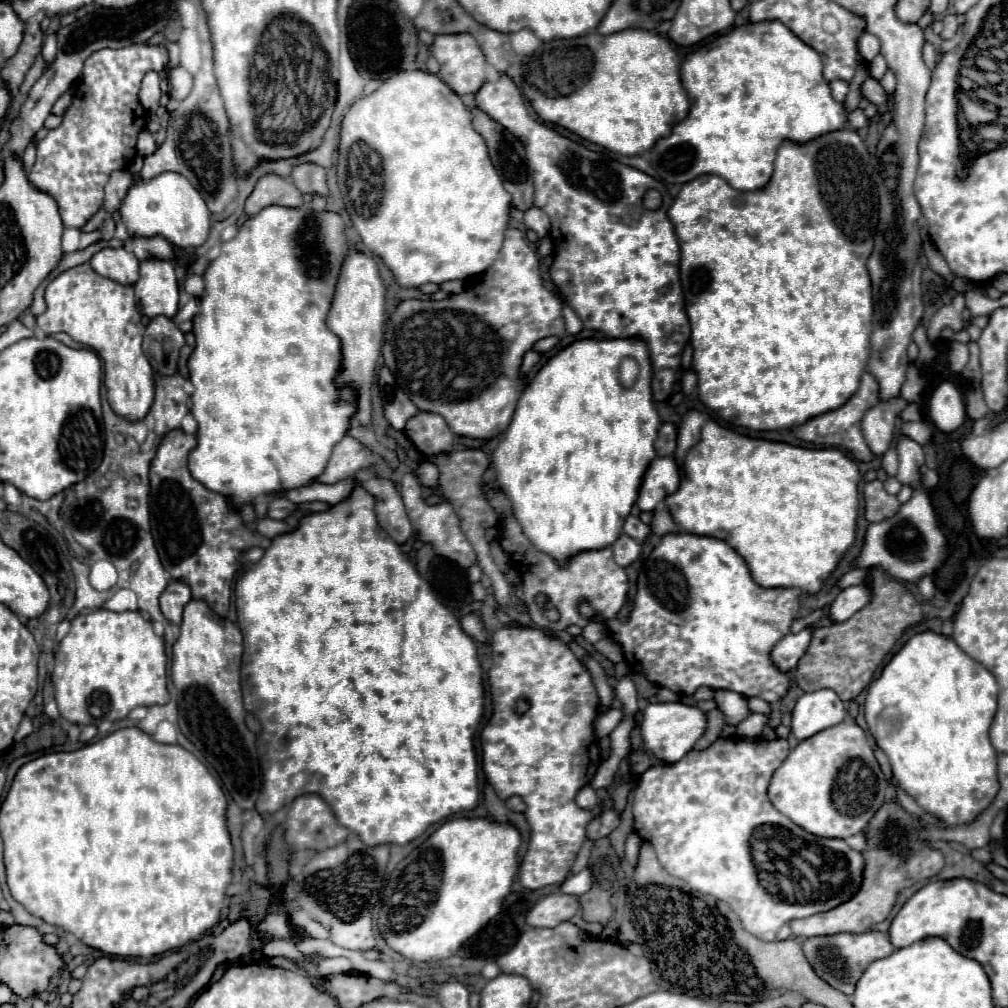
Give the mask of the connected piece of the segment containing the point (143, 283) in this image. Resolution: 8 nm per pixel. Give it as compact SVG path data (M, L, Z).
M145 260L141 262L141 278L133 286L137 302L147 318L177 314L179 286L169 260Z

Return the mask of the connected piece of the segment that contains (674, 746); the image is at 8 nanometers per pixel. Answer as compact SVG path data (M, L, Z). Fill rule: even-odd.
M681 702L649 704L643 710L639 730L643 738L643 748L649 754L653 754L657 760L673 764L673 762L679 762L695 746L695 742L703 736L703 732L707 730L707 718L699 708L687 706Z

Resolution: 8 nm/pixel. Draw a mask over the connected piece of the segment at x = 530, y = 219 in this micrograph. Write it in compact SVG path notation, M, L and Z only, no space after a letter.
M531 206L529 210L525 210L525 214L523 214L523 224L525 224L525 228L535 230L539 238L545 238L545 236L549 234L549 230L551 230L551 220L549 220L549 216L547 216L541 208L535 208L535 206Z

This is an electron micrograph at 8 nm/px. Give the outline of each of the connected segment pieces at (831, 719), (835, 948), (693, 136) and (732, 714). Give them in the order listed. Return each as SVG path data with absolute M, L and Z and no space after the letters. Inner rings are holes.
M817 690L803 694L797 700L791 718L791 732L797 736L797 740L805 740L829 726L843 722L845 706L833 690Z
M863 932L863 934L839 934L839 936L815 936L811 940L803 940L803 952L815 972L823 976L833 988L841 990L843 994L853 994L855 986L865 972L865 968L879 958L887 958L893 952L893 944L881 932Z
M745 24L745 26L739 26L739 28L735 28L735 30L719 36L717 40L701 46L699 50L691 52L691 54L685 58L685 62L683 62L683 66L681 66L681 80L683 80L683 88L687 90L687 96L689 96L689 100L691 100L689 116L673 128L671 136L659 140L659 142L651 148L651 152L649 152L651 164L653 164L653 160L655 160L653 168L655 168L657 174L659 174L665 182L669 182L669 184L687 184L687 182L695 180L695 178L701 176L701 174L717 174L717 176L725 178L725 180L727 180L733 188L737 188L737 190L743 190L743 192L745 192L745 190L761 190L761 188L767 186L767 182L769 182L769 178L771 178L771 174L773 174L773 160L775 160L775 152L777 152L777 148L781 146L781 142L789 140L789 142L795 142L795 144L805 144L805 142L815 140L815 138L819 138L819 136L825 136L825 134L829 134L829 132L833 132L833 130L841 130L841 128L847 124L847 108L845 108L845 104L843 104L843 102L837 102L837 100L831 96L829 82L823 78L823 62L821 62L821 56L819 56L811 46L803 44L789 28L783 28L783 24Z
M717 690L715 698L717 702L717 710L723 714L727 724L737 726L739 722L743 722L751 712L747 706L747 698L737 694L737 692L729 692L729 690Z

